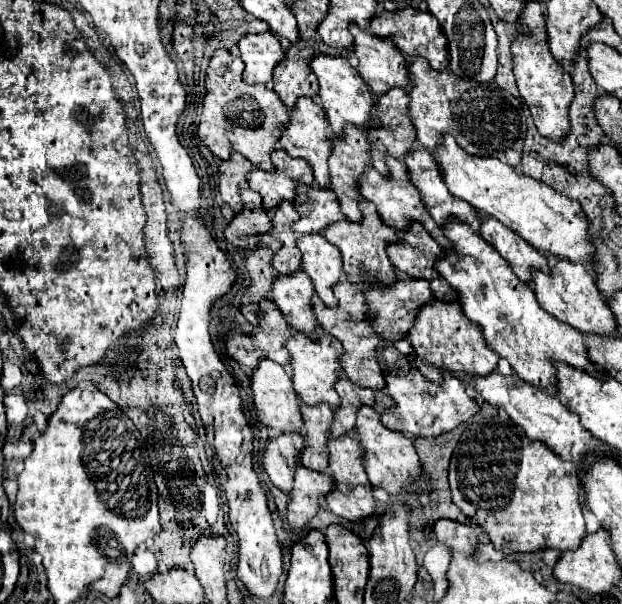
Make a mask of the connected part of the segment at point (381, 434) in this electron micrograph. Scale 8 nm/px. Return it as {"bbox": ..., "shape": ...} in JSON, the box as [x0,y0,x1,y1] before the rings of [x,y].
{"bbox":[357,406,421,494],"shape":[[[361,406],[357,410],[357,438],[363,446],[363,466],[373,486],[381,486],[389,494],[409,494],[413,492],[413,480],[421,474],[421,464],[415,454],[413,442],[395,430],[381,424],[379,412],[373,406]]]}

